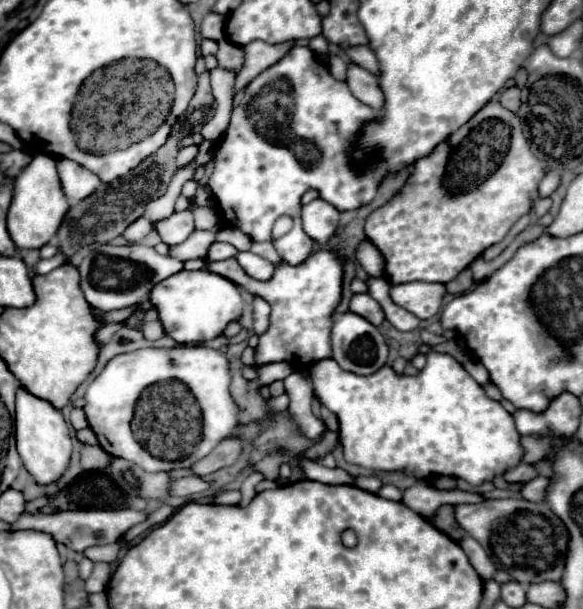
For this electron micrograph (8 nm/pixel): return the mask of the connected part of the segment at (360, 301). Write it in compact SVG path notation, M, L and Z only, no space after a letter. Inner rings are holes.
M354 294L348 306L350 306L350 310L354 314L366 318L374 326L380 326L382 320L384 320L384 312L382 312L380 304L372 296L368 296L368 294Z

